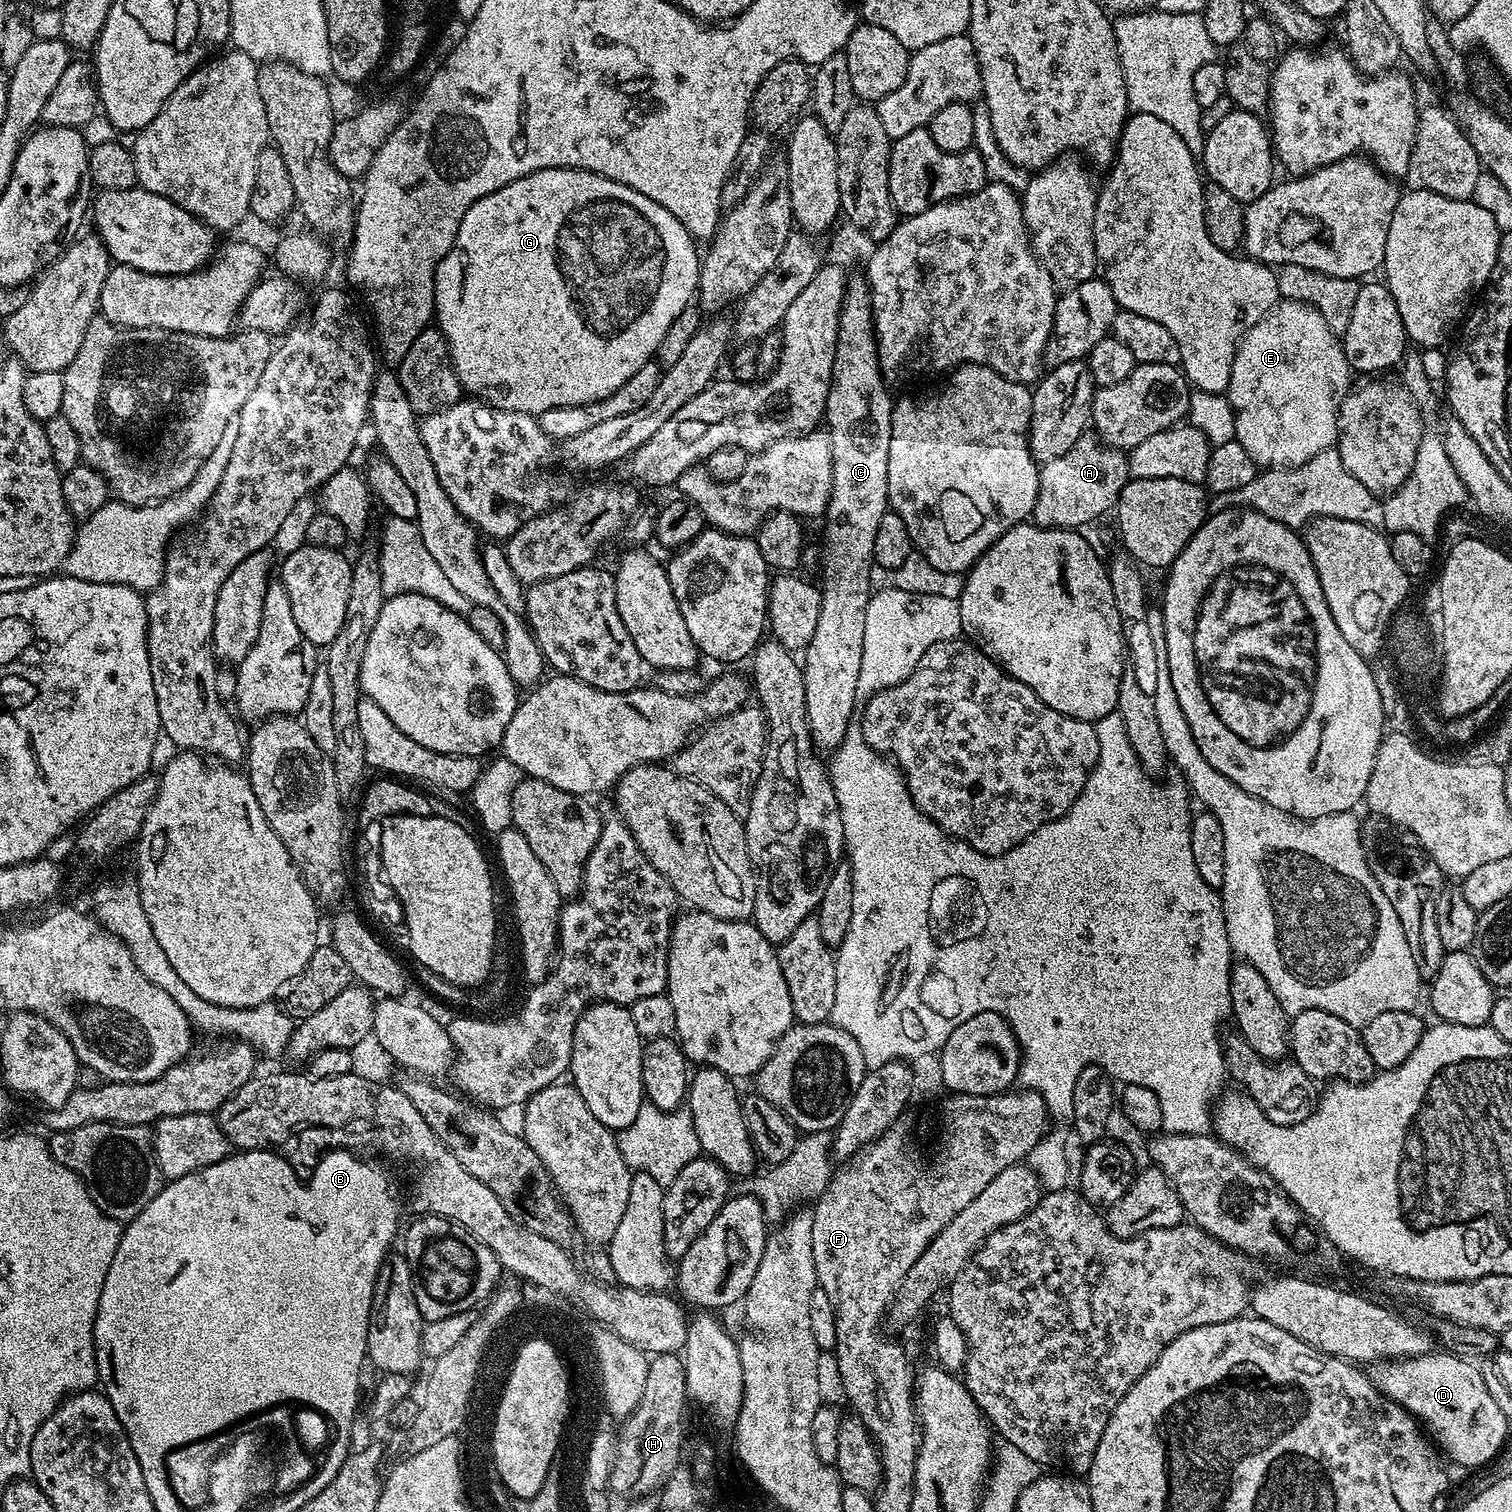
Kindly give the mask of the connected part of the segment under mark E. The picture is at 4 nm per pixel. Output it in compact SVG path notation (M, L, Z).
M1281 299L1244 336L1226 393L1234 410L1236 441L1261 469L1296 468L1337 443L1339 410L1350 391L1350 369L1341 337L1309 304Z

